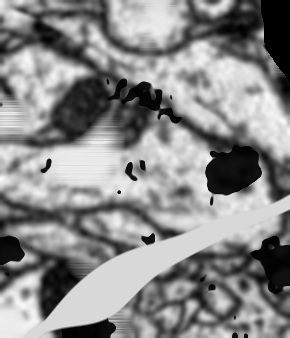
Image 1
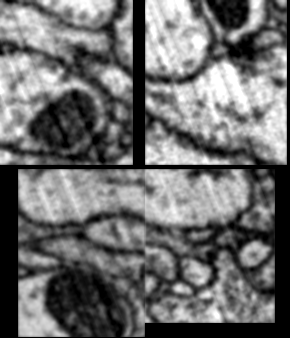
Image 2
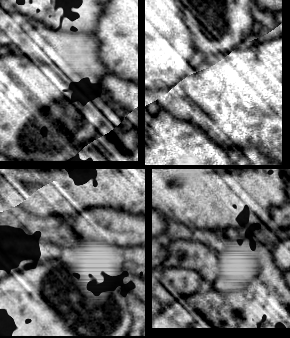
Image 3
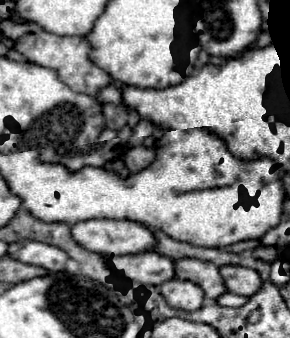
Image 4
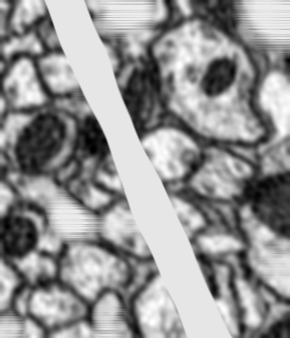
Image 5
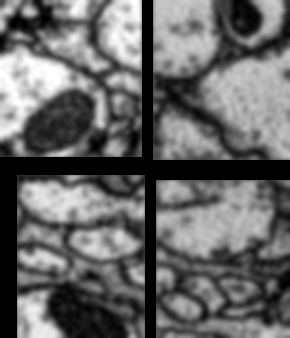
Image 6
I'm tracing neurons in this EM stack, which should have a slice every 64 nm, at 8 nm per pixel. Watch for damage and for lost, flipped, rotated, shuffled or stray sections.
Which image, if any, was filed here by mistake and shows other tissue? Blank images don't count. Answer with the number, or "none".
5

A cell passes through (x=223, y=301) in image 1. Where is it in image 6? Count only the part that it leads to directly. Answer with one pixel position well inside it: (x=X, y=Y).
(x=239, y=292)

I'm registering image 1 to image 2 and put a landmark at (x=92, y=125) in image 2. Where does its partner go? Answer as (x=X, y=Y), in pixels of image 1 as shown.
(x=104, y=111)

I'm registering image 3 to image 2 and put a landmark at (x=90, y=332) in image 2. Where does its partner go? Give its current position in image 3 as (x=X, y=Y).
(x=85, y=324)

